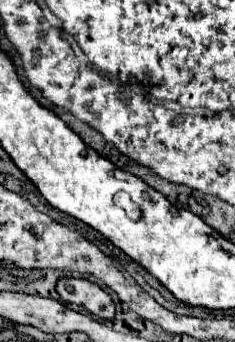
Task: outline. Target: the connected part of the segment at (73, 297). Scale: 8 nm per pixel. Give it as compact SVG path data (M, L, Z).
M59 278L57 294L65 304L77 304L89 310L97 318L111 320L115 316L115 304L111 296L95 282L85 278Z

